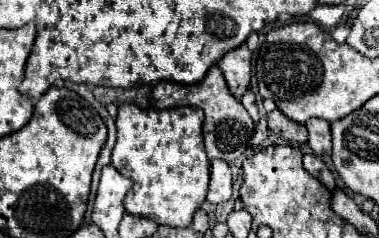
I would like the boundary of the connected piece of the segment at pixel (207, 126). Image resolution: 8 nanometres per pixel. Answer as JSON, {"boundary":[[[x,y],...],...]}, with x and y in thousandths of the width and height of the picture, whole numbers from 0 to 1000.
{"boundary":[[[567,273],[551,290],[541,332],[530,349],[509,357],[478,357],[451,340],[420,340],[398,382],[398,450],[404,458],[441,458],[441,450],[478,450],[478,441],[509,441],[536,458],[541,508],[536,508],[536,576],[541,576],[541,634],[551,668],[594,668],[599,685],[631,668],[641,634],[652,626],[657,584],[668,576],[668,508],[636,424],[625,424],[609,382],[599,374],[594,324],[583,290]]]}

